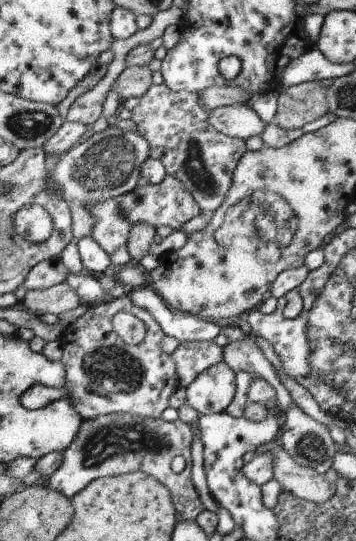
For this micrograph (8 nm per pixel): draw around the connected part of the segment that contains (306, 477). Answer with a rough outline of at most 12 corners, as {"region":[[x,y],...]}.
{"region":[[278,440],[256,453],[272,456],[273,479],[284,492],[324,503],[336,486],[296,463]]}

